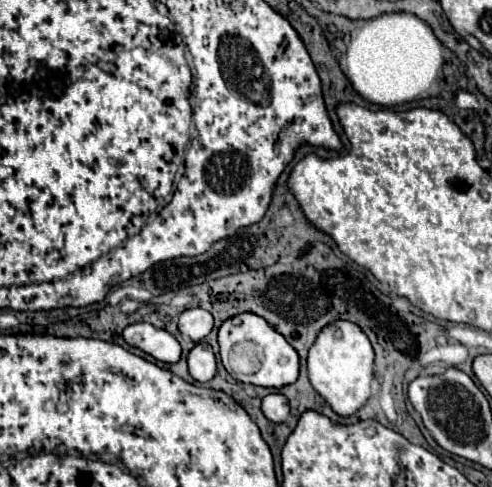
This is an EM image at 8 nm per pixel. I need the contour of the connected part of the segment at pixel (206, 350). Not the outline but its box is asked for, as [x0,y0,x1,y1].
[187,341,217,381]

